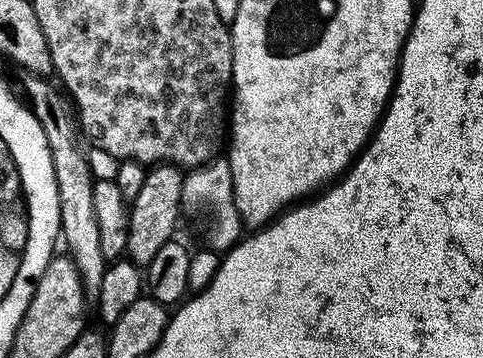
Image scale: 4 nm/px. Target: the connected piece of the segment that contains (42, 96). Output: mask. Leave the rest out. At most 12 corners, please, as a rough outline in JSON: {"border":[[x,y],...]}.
{"border":[[24,73],[59,184],[62,239],[86,295],[107,263],[95,179],[56,85]]}

